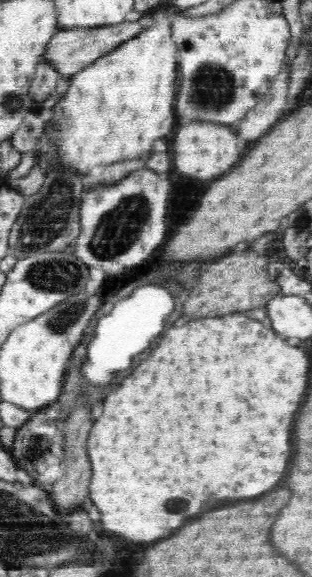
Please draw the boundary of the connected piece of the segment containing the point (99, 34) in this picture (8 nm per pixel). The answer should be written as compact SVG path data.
M126 19L123 23L99 28L59 29L49 41L42 59L50 63L55 68L55 71L59 72L59 75L69 78L97 61L100 57L113 51L124 41L130 40L138 33L141 33L148 25L149 19L141 19L141 21L137 20L135 22L129 22Z

